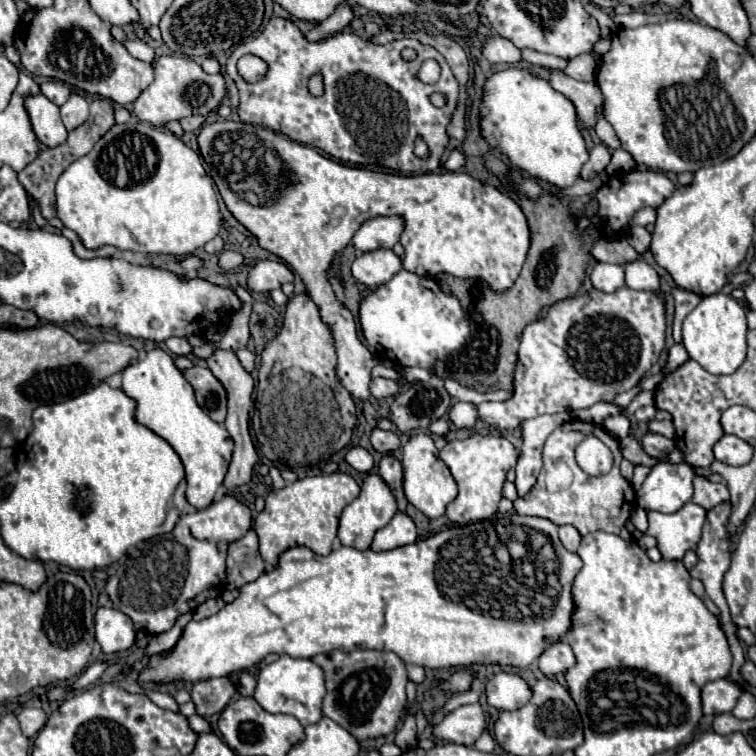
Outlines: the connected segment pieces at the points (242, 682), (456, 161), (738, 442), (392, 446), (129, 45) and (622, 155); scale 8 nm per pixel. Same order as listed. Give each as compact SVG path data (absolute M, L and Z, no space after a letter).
M246 670L238 675L238 690L244 697L253 696L256 686L256 679Z
M453 150L451 156L441 164L441 168L449 170L449 172L457 172L463 166L463 162L465 162L465 156L459 150Z
M725 434L715 444L713 452L719 462L725 462L729 466L745 466L753 458L753 446L737 436L731 436L731 434L729 436Z
M379 428L373 430L371 434L371 446L379 452L379 454L393 454L395 450L399 450L401 442L399 442L399 436L393 434L393 432L383 432Z
M129 40L129 42L123 42L123 46L125 46L135 58L139 58L139 60L143 60L143 62L147 62L147 64L151 64L153 58L155 58L153 48L147 46L147 44L141 42L141 40Z
M619 148L619 150L613 150L611 162L605 170L609 176L613 176L615 172L631 172L631 170L635 170L635 160L631 158L631 154L627 150Z

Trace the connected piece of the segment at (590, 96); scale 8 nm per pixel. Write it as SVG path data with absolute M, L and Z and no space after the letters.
M551 70L549 84L565 94L577 108L577 118L581 124L593 128L597 122L597 114L603 110L603 94L599 92L597 84L591 82L579 82L575 78L569 78L561 70Z

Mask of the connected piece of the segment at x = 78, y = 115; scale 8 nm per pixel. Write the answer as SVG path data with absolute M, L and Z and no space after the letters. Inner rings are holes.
M73 94L63 106L61 106L61 120L67 130L73 130L81 126L89 118L89 104L83 96Z

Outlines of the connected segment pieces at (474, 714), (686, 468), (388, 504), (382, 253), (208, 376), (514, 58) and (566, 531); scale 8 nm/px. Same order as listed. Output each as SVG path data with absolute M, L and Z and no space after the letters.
M465 704L451 710L441 722L431 726L435 740L473 746L473 742L485 730L485 716L479 704Z
M685 462L655 464L637 492L637 504L645 510L673 514L691 500L695 476L693 468Z
M375 472L367 474L361 486L361 494L357 500L353 500L341 514L339 518L339 530L337 530L337 538L341 540L341 544L345 546L353 546L353 548L369 548L373 542L373 536L379 528L383 528L397 512L397 500L391 492L391 488L387 488L387 484L383 484L383 480L379 480L379 476Z
M379 248L357 256L353 262L353 276L357 282L375 288L389 282L401 268L401 258L393 250Z
M193 366L189 370L183 370L183 376L193 386L195 398L197 398L197 404L201 406L201 410L211 420L223 424L225 412L227 412L227 394L223 392L223 386L219 384L219 380L215 380L211 370Z
M501 36L487 38L481 46L481 52L493 64L515 64L521 60L519 48L515 48L507 38Z
M559 526L559 536L561 536L561 542L563 546L569 550L569 552L575 552L579 548L579 542L581 542L581 534L577 532L575 526Z

